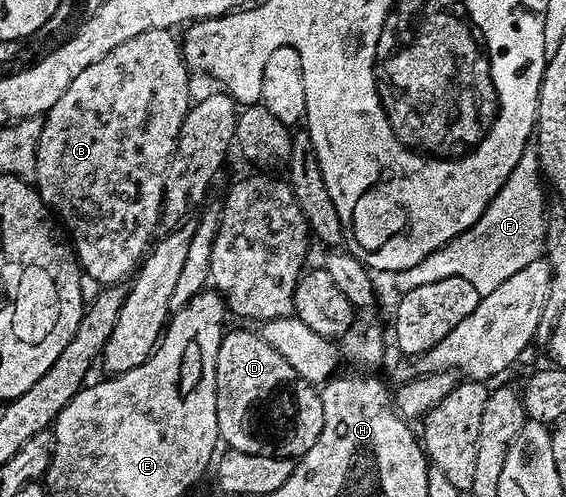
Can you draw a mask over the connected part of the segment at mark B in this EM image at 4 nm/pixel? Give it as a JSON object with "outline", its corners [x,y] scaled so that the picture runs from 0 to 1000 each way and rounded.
{"outline":[[[256,64],[254,68],[240,68],[240,76],[226,76],[226,85],[205,93],[205,101],[198,101],[184,117],[177,117],[177,125],[163,125],[163,133],[155,133],[155,141],[147,141],[138,155],[127,157],[127,173],[120,173],[120,181],[113,181],[113,189],[106,189],[106,205],[99,205],[99,213],[92,213],[74,241],[74,268],[67,282],[67,344],[64,348],[67,392],[74,396],[83,421],[104,445],[110,441],[124,457],[125,477],[122,475],[122,481],[127,485],[131,511],[138,519],[143,545],[154,555],[170,559],[175,575],[214,573],[249,533],[274,481],[272,465],[281,465],[283,459],[290,358],[297,350],[304,310],[311,302],[318,254],[339,207],[339,191],[336,193],[337,147],[320,111],[300,113],[300,76],[292,64]]]}

